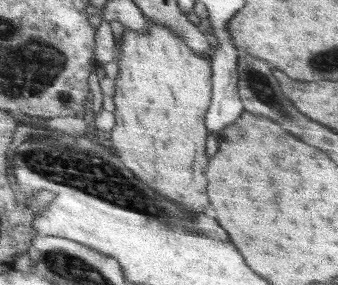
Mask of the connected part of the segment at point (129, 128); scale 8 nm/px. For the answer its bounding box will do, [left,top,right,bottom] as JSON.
[112,18,210,212]

